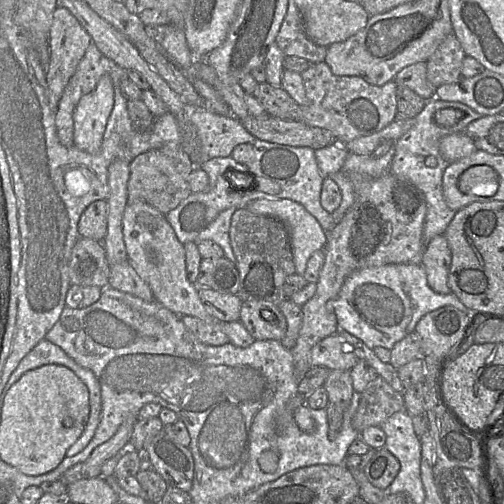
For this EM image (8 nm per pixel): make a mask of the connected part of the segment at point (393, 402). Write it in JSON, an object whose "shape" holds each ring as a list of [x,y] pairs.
{"shape":[[[377,376],[360,393],[353,428],[361,432],[369,426],[380,426],[392,414],[405,409],[403,393],[395,391],[382,377]]]}

